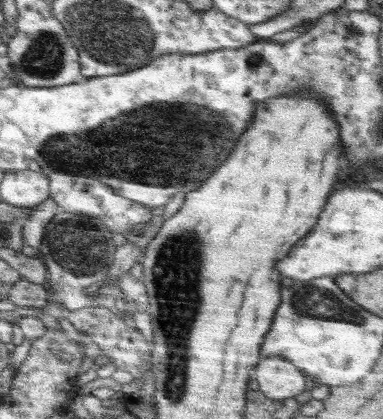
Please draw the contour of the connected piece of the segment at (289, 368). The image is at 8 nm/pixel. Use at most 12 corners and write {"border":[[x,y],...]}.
{"border":[[281,356],[262,358],[258,390],[282,401],[306,391],[304,371]]}

